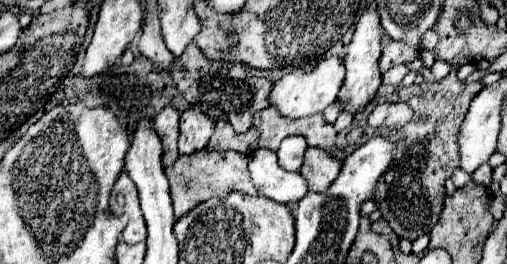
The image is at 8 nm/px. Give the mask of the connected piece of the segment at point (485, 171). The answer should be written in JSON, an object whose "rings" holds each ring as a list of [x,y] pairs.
{"rings":[[[489,163],[481,165],[481,167],[473,173],[473,181],[483,183],[485,187],[489,187],[489,185],[491,185],[491,167],[489,167]]]}

